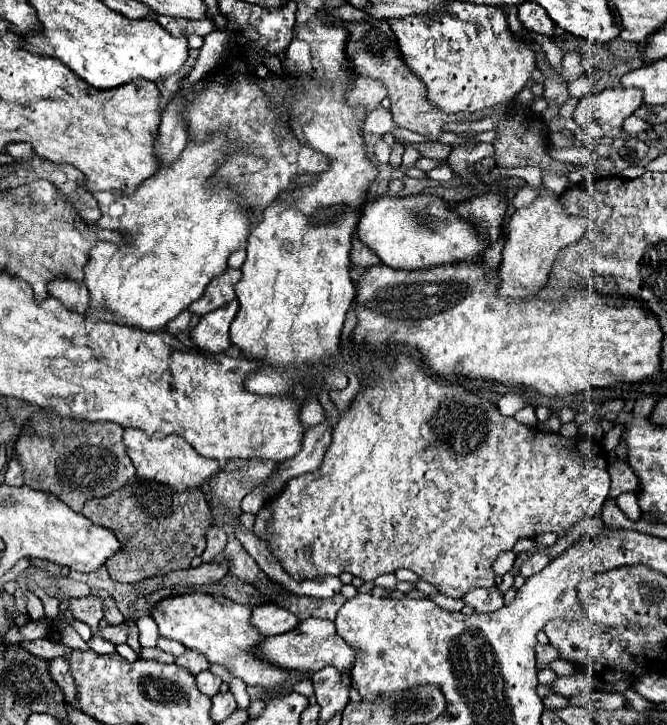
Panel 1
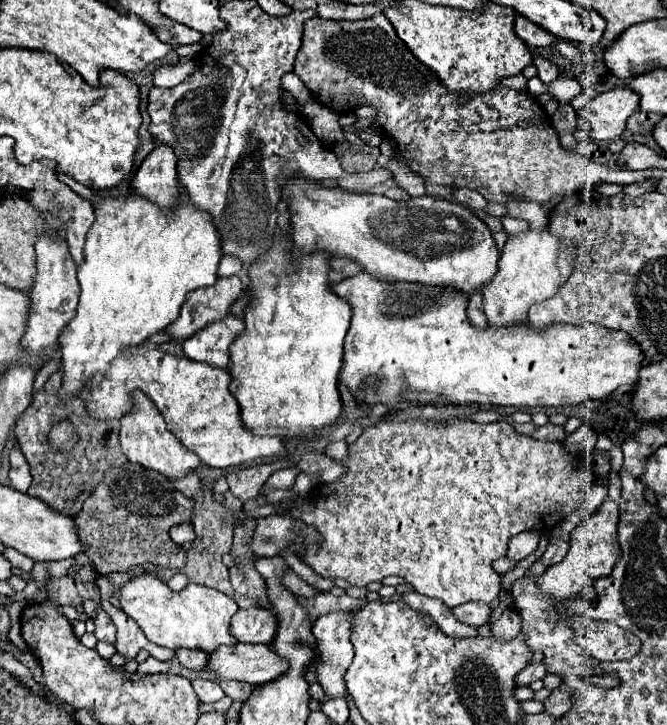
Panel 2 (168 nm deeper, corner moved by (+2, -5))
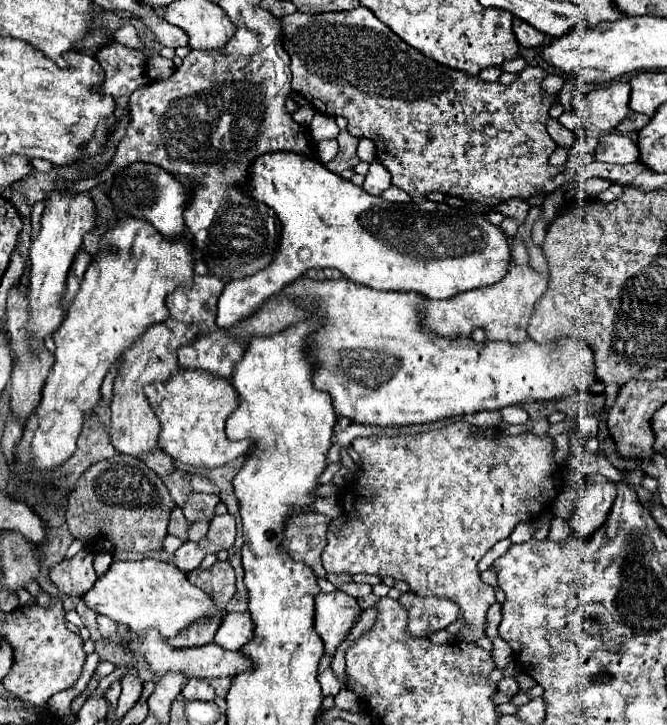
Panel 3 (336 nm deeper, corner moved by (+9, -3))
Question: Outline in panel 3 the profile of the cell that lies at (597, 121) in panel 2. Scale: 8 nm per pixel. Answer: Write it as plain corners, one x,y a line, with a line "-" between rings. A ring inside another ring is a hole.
611,83
575,99
573,111
589,133
611,133
629,113
629,83

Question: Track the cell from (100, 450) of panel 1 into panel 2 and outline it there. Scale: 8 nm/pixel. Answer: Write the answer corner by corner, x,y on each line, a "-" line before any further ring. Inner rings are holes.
58,369
56,373
50,375
50,379
44,383
44,387
40,391
36,391
30,407
18,417
14,433
16,433
18,445
20,445
26,461
30,463
32,477
34,477
34,481
28,489
28,495
42,499
46,505
50,505
54,511
58,511
62,515
74,517
82,509
84,499
102,481
104,471
108,467
120,467
128,459
120,451
120,443
118,443
120,421
114,421
114,419
100,421
100,419
90,417
80,399
70,399
70,401
58,399
56,393
62,385
62,378
63,371
-
54,419
56,421
70,419
80,435
80,441
68,453
58,453
50,447
48,431
50,431
50,425
54,423

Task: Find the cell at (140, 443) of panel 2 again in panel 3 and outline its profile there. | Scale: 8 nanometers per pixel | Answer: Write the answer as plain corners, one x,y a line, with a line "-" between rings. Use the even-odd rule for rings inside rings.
195,275
193,287
177,287
167,295
167,309
171,311
169,319
157,325
151,325
135,345
123,353
123,363
113,383
113,401
111,401
111,441
119,453
131,457
143,457
155,449
159,449
159,433
161,425
155,417
145,393
143,385
153,381
165,381
179,369
177,349
181,345
189,345
199,335
215,331
215,315
217,315
217,299
225,287
225,281
215,275

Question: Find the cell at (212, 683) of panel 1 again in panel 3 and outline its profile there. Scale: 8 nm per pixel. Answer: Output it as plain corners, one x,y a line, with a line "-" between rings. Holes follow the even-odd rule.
189,679
181,691
181,695
191,701
213,701
215,699
215,689
205,681
205,679

